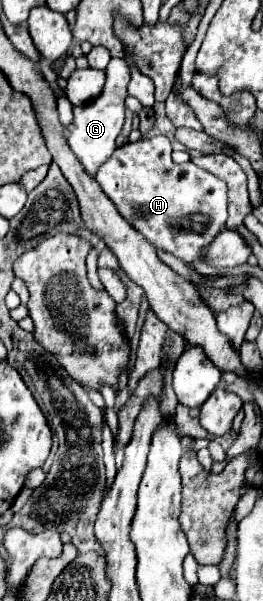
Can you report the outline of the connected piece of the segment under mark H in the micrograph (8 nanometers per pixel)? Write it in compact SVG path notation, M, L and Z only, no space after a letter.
M152 137L152 139L140 139L138 143L126 143L118 147L112 157L102 163L94 175L94 179L100 183L102 191L112 199L112 203L118 207L120 215L136 227L156 249L168 251L176 255L182 261L194 263L200 261L204 255L204 247L210 245L216 235L224 229L224 223L228 219L228 197L226 197L226 183L218 179L216 175L196 167L194 163L172 163L172 149L168 137Z

